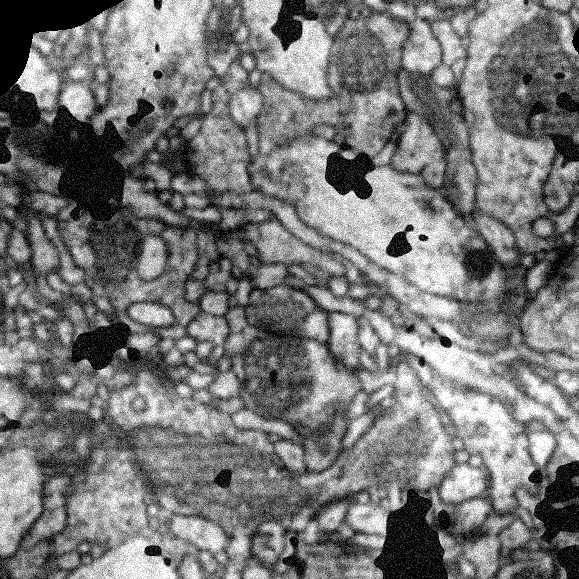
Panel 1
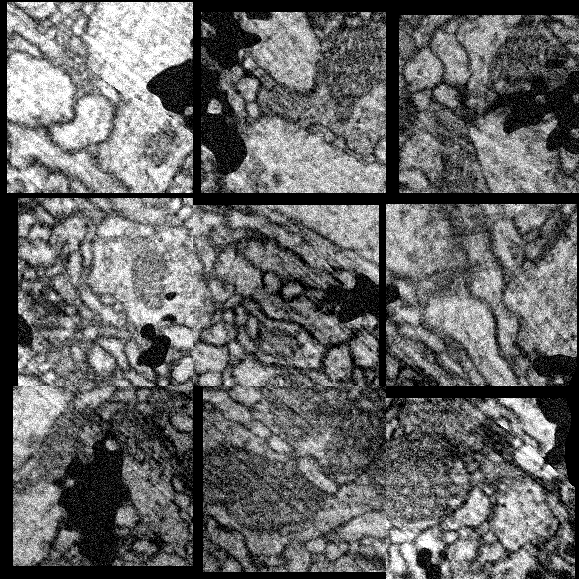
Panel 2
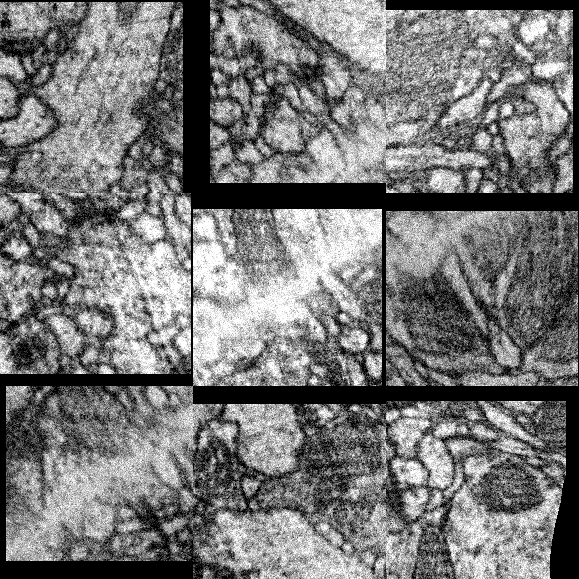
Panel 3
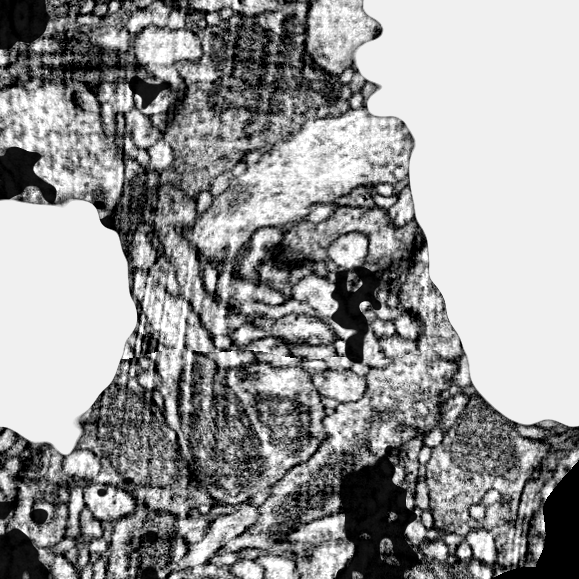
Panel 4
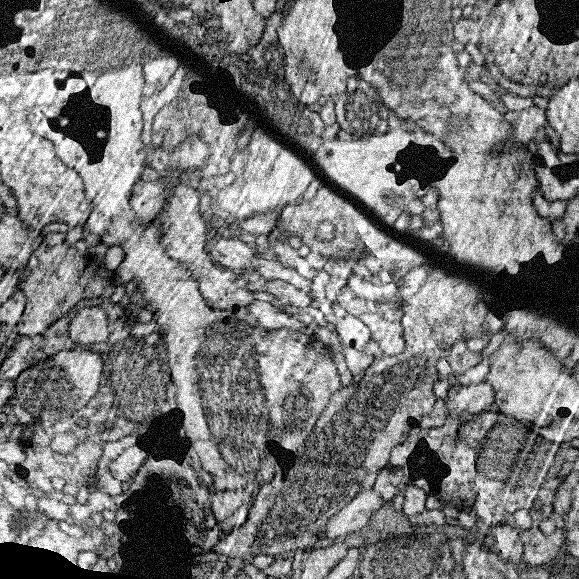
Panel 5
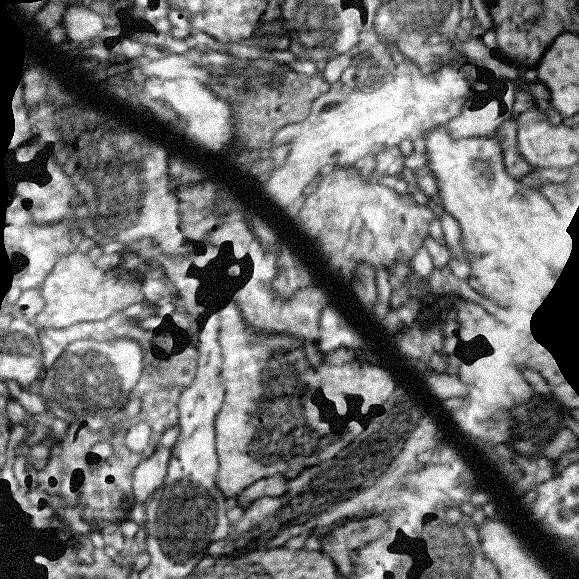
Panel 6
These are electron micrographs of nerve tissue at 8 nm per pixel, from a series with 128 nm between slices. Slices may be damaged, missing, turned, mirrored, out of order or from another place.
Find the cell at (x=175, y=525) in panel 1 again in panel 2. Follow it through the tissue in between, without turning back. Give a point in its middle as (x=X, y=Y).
(x=235, y=546)

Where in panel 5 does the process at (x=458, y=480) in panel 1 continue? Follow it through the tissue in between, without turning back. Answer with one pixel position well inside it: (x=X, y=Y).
(x=121, y=469)

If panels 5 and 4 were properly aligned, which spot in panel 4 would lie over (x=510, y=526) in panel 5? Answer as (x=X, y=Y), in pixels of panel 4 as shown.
(x=481, y=522)

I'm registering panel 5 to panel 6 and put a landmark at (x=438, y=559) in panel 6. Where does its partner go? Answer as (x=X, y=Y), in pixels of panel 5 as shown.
(x=415, y=565)

